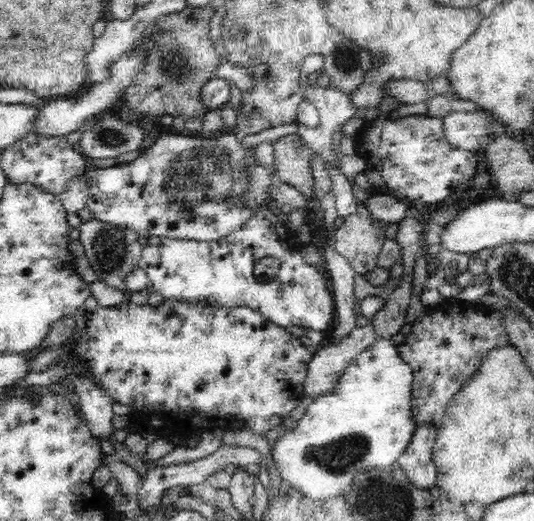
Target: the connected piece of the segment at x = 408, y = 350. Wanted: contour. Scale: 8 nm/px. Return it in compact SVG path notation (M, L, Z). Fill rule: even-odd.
M444 300L442 307L414 323L412 335L400 347L399 357L412 371L411 419L416 426L438 427L454 395L498 347L510 345L506 315L482 303Z

